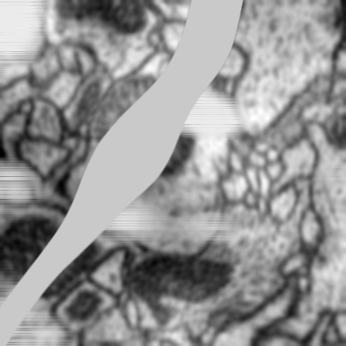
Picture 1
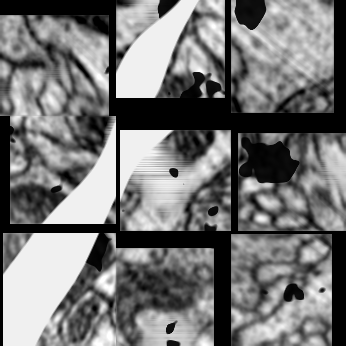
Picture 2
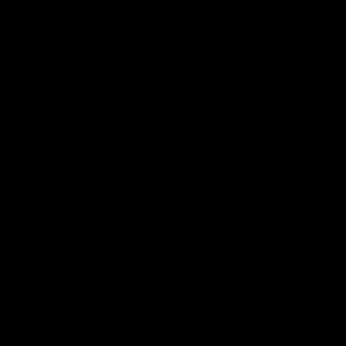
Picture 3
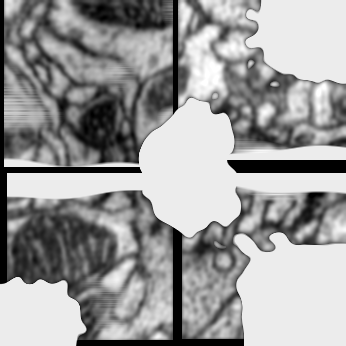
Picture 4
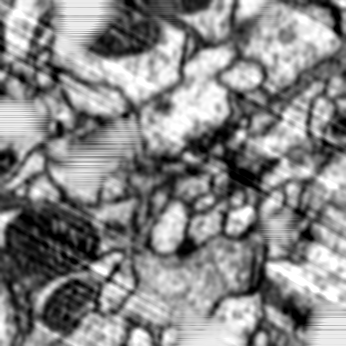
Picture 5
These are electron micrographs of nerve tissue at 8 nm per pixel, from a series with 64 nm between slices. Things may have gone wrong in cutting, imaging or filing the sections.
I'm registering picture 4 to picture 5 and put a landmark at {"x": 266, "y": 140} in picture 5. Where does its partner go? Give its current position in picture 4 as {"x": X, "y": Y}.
{"x": 273, "y": 122}

